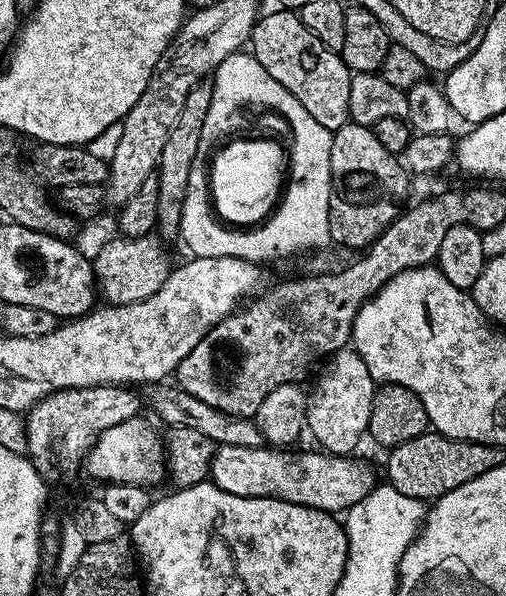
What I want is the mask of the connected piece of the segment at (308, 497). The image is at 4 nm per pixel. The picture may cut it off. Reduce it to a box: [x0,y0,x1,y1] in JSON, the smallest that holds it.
[209,445,377,513]

